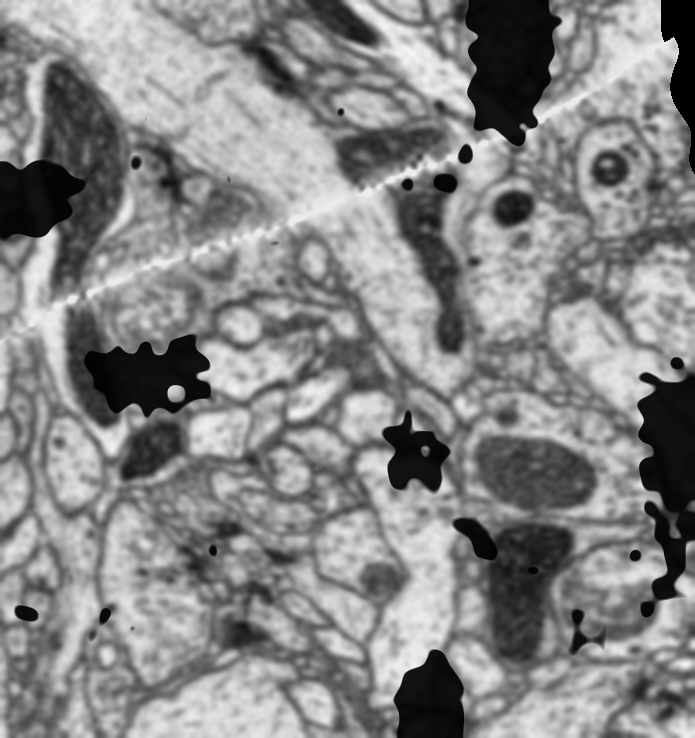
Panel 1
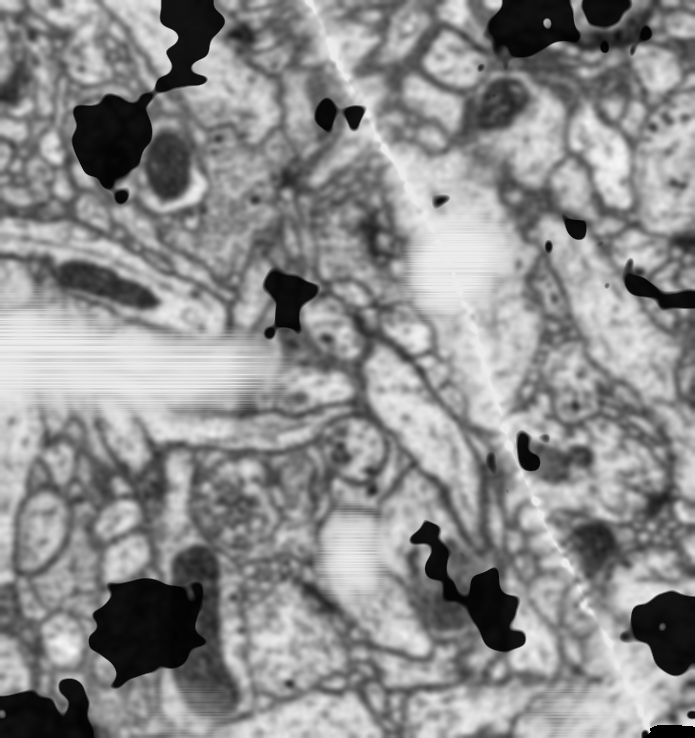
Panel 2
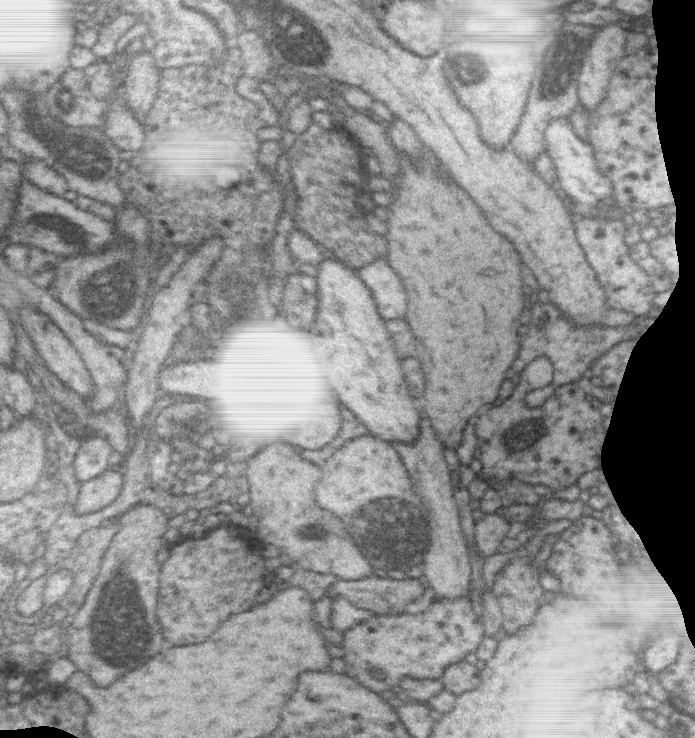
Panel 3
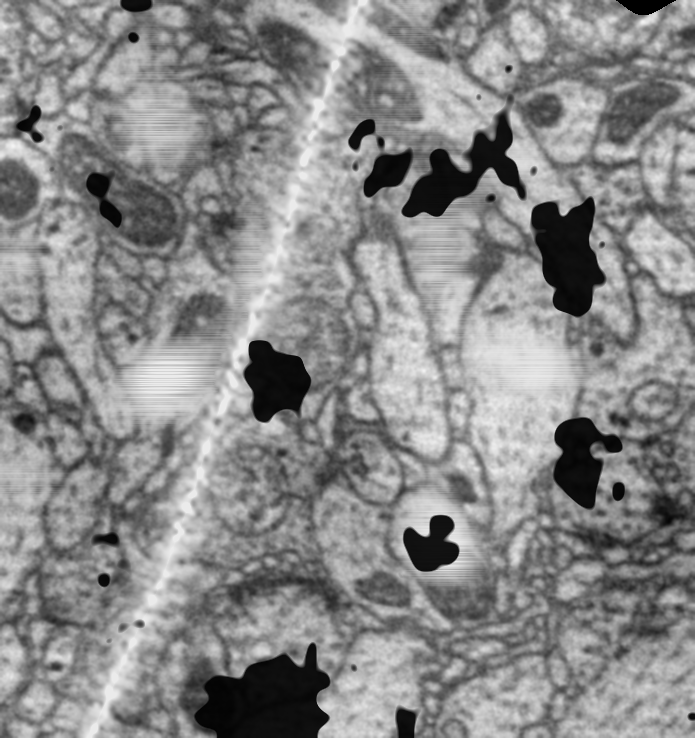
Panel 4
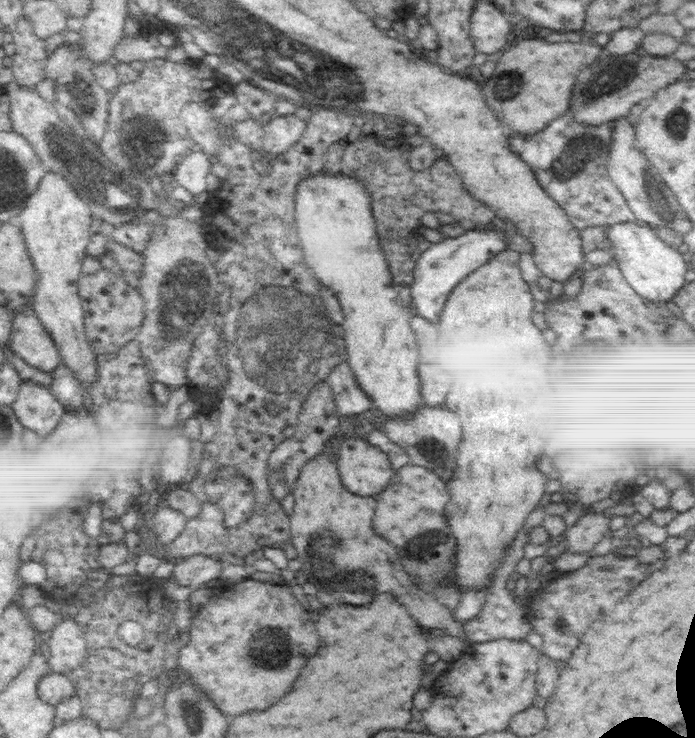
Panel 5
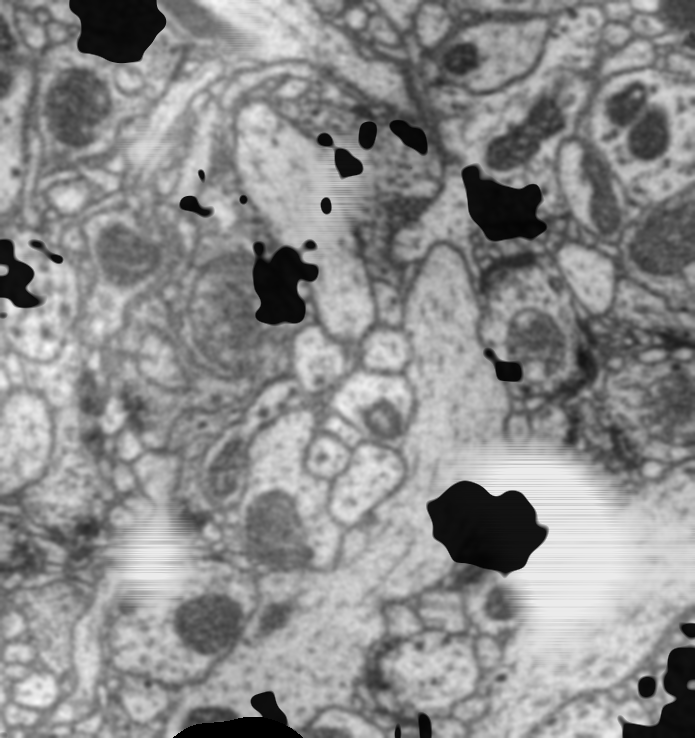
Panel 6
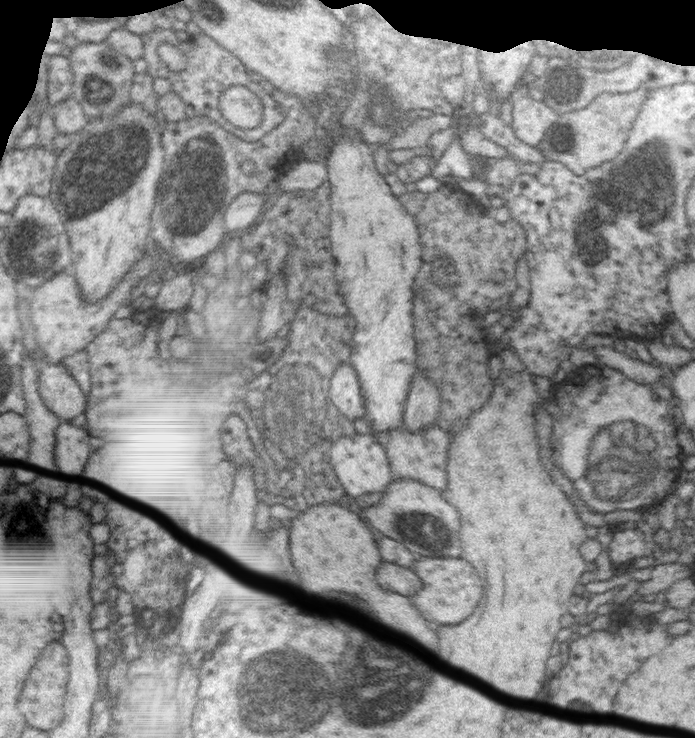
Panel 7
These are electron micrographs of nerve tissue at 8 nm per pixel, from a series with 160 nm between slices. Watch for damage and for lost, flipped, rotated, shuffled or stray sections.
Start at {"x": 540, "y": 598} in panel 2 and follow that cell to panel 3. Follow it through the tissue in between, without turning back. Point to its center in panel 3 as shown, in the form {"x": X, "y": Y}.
{"x": 489, "y": 532}

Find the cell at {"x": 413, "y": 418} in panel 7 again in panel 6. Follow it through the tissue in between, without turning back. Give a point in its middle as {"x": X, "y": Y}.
{"x": 390, "y": 305}

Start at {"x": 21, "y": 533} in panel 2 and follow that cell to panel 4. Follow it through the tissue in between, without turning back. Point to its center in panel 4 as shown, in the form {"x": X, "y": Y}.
{"x": 74, "y": 511}

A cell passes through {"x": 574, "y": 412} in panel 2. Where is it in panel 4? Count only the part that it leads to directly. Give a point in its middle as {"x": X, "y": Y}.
{"x": 665, "y": 350}

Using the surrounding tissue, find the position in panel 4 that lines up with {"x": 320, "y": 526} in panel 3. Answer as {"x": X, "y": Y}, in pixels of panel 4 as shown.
{"x": 396, "y": 585}

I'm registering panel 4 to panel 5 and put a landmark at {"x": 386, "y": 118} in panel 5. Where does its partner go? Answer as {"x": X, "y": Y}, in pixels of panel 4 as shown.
{"x": 427, "y": 125}

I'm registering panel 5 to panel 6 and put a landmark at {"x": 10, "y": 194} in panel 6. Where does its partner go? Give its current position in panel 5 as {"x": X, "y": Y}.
{"x": 80, "y": 225}

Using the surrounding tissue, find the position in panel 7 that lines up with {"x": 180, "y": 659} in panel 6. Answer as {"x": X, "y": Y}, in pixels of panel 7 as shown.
{"x": 250, "y": 730}

